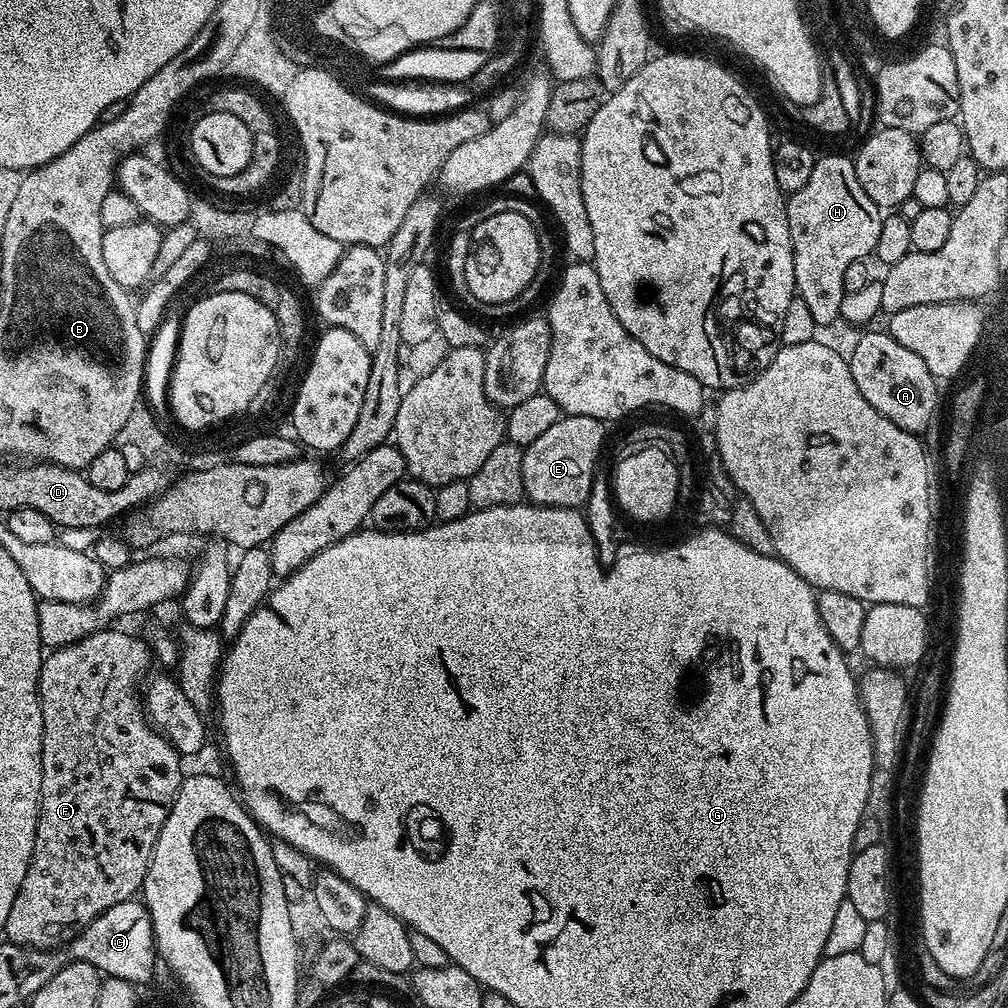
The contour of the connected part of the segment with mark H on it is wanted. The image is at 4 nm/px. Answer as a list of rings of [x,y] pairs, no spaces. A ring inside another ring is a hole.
[[[823,156],[817,159],[813,172],[810,174],[806,186],[802,190],[791,193],[787,197],[788,225],[792,239],[792,253],[794,254],[794,278],[796,279],[796,296],[810,310],[814,322],[818,326],[832,324],[841,319],[842,298],[845,290],[843,279],[847,267],[852,262],[867,261],[875,253],[878,246],[878,234],[882,230],[884,216],[882,210],[874,202],[870,202],[870,194],[862,190],[862,182],[858,182],[856,165],[853,157]]]

